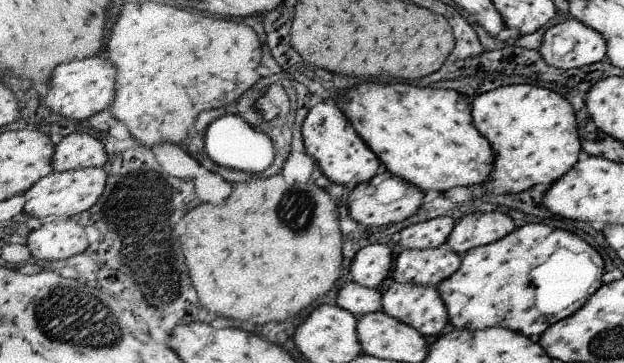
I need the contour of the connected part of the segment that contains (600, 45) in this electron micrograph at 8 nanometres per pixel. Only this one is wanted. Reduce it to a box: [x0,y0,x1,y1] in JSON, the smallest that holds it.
[539,18,606,68]

